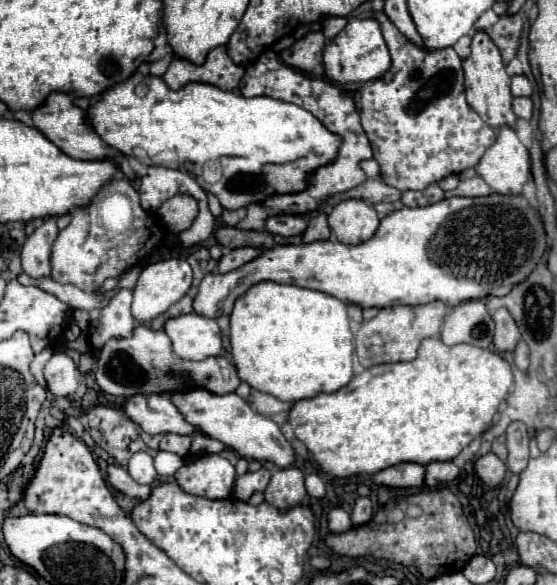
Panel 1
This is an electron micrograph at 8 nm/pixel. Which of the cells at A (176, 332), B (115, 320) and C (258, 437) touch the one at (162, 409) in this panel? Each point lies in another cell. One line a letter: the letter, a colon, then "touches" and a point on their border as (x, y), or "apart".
A: apart
B: apart
C: touches (184, 416)

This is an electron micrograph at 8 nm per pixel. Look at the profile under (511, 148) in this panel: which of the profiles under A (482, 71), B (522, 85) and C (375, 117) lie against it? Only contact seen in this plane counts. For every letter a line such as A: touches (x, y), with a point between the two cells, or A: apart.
A: touches (506, 125)
B: apart
C: touches (486, 150)

